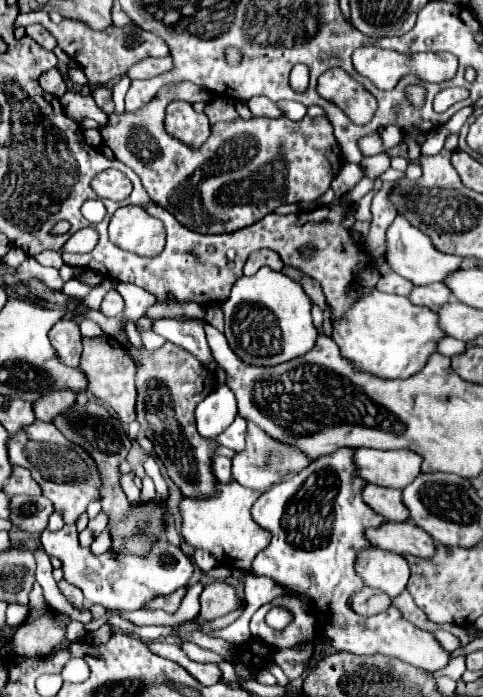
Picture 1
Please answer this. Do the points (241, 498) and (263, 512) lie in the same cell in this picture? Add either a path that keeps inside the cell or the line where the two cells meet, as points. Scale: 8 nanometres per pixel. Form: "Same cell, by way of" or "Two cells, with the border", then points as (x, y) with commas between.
Two cells, with the border (251, 570), (256, 555), (263, 551), (272, 540), (270, 531), (260, 527), (254, 521), (251, 512), (252, 505), (254, 505), (261, 494)

